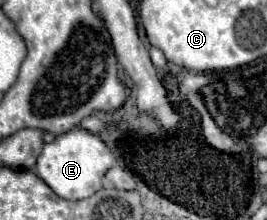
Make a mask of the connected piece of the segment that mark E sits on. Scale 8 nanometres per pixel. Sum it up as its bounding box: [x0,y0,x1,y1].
[35,129,117,199]

